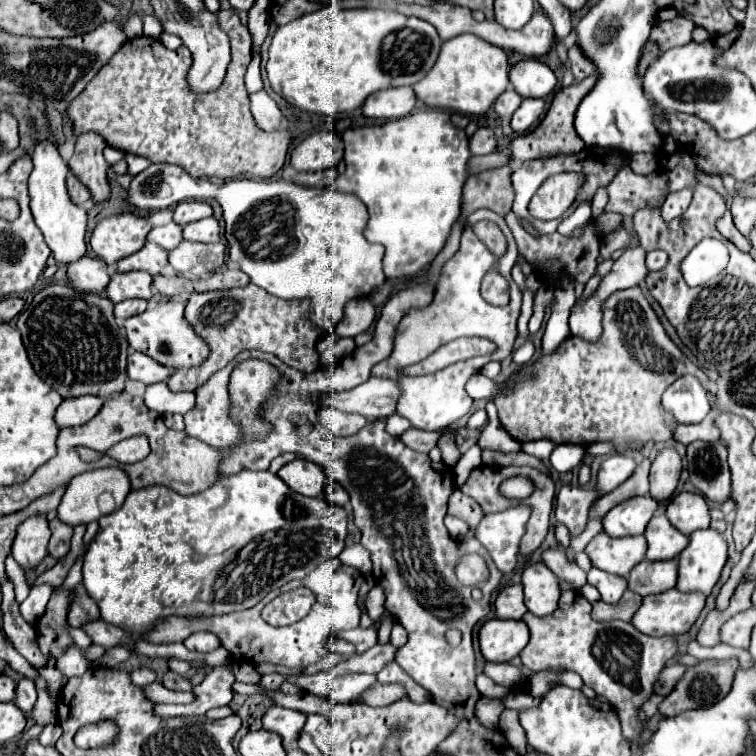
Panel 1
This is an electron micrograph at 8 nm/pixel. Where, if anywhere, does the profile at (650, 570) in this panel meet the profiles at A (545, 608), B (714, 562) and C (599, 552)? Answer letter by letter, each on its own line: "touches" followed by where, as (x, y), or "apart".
A: apart
B: touches (677, 572)
C: touches (634, 566)

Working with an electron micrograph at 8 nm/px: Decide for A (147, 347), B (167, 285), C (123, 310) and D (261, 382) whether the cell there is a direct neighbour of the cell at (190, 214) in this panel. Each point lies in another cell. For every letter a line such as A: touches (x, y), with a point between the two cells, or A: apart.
A: apart
B: apart
C: apart
D: apart

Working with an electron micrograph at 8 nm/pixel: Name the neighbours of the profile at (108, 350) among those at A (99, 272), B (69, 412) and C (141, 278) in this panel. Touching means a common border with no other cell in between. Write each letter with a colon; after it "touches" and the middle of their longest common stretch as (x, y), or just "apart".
A: touches (82, 290)
B: touches (83, 395)
C: touches (108, 299)

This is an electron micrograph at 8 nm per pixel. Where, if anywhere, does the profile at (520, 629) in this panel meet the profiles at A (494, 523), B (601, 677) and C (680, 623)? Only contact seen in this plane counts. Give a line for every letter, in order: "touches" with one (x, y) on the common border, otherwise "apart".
A: apart
B: touches (528, 638)
C: apart

